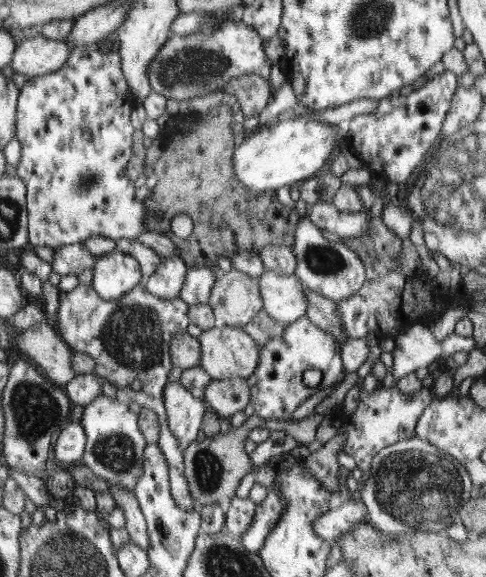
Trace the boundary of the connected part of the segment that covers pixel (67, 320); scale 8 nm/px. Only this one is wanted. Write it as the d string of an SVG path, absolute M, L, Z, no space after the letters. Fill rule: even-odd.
M144 281L120 299L107 301L93 287L79 283L70 292L59 292L58 322L56 330L73 351L89 354L96 361L95 374L113 384L119 395L128 402L136 402L142 409L157 412L161 435L157 443L166 457L169 469L171 495L184 511L195 512L197 502L191 497L185 475L183 447L169 429L165 411L165 386L173 367L171 343L175 335L186 331L189 304L182 299L166 300L150 294Z

